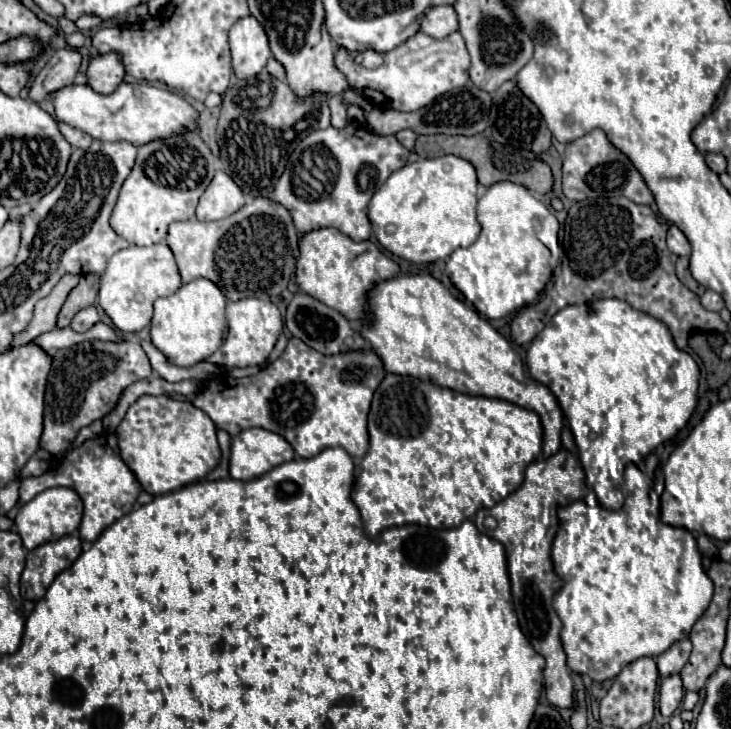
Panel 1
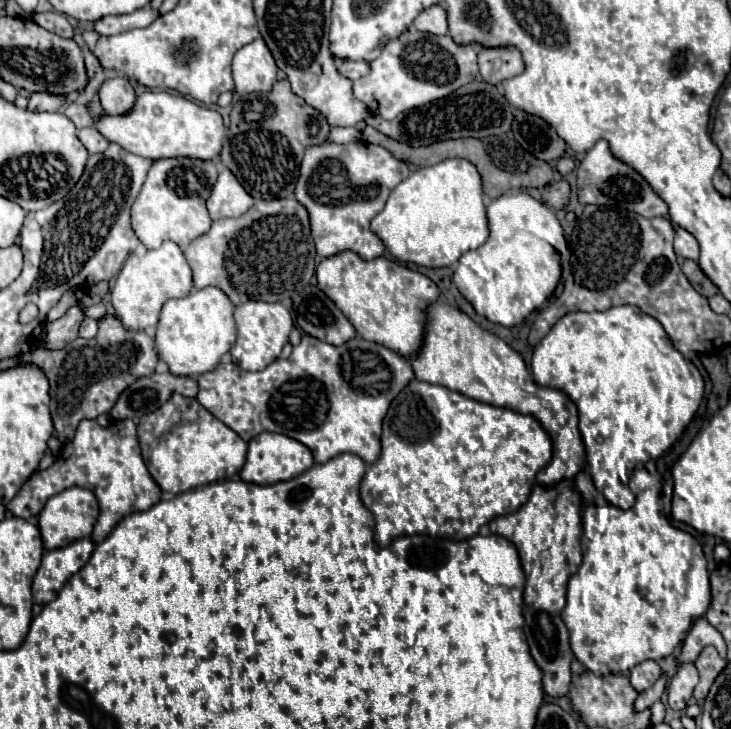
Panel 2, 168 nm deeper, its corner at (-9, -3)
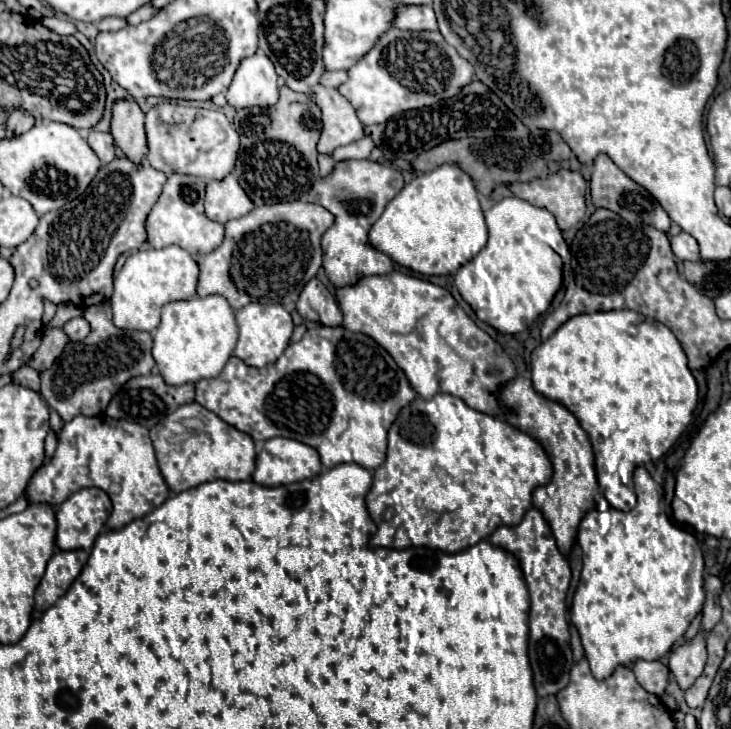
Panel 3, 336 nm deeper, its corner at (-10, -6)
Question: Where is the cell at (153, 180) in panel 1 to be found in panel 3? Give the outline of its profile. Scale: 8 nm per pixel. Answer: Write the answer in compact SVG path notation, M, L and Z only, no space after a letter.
M170 175L164 183L160 199L154 203L146 219L148 243L156 249L166 245L178 245L192 255L206 255L222 243L224 225L214 223L204 215L204 193L206 179L196 179L190 175Z

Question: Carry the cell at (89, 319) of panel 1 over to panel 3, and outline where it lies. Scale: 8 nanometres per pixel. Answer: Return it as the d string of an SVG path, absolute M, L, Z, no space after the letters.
M76 317L76 319L70 319L64 325L64 331L70 337L70 341L80 341L80 339L84 339L88 335L90 327L88 327L88 321L84 317Z

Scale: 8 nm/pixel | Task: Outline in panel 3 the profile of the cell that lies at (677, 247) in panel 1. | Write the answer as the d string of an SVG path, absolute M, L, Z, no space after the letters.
M680 231L676 237L672 237L672 251L682 261L700 261L698 241L684 231Z

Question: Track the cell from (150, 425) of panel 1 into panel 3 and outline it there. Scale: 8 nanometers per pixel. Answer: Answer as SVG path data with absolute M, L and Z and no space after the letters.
M198 403L178 407L172 415L164 417L160 423L156 423L156 427L150 429L150 439L160 473L172 493L188 491L188 487L216 479L248 481L252 477L256 457L252 437L224 423L218 415L200 407Z

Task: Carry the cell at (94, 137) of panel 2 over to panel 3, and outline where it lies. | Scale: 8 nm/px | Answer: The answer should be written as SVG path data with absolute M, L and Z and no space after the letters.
M90 131L88 133L88 145L92 151L100 157L102 163L110 163L114 159L114 139L110 133L100 133L100 131Z

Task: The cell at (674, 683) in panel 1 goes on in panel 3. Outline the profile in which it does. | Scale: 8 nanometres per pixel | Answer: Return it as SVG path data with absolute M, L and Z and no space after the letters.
M698 633L690 643L676 647L670 655L670 671L676 677L682 691L688 691L692 683L702 675L706 665L704 635Z

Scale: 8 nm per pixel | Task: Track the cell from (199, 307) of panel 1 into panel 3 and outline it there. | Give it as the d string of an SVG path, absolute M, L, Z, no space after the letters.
M222 295L192 297L188 301L172 301L162 307L162 321L154 335L152 357L168 385L196 383L216 377L224 363L232 357L238 341L238 325L232 307Z

